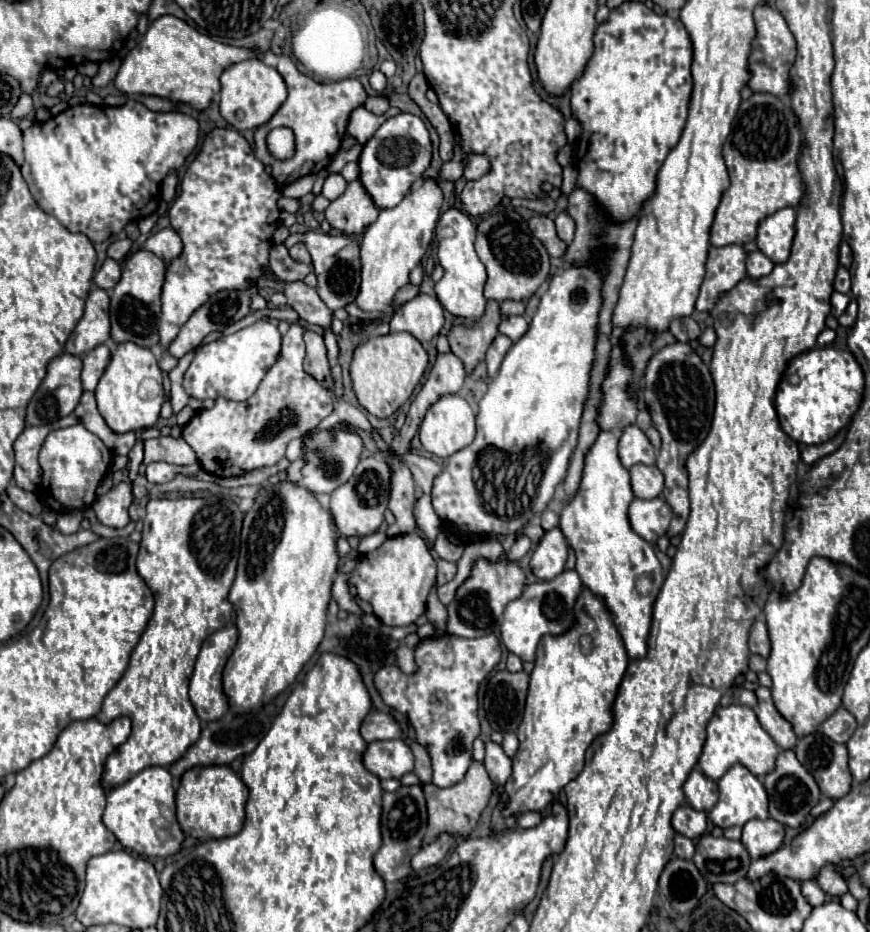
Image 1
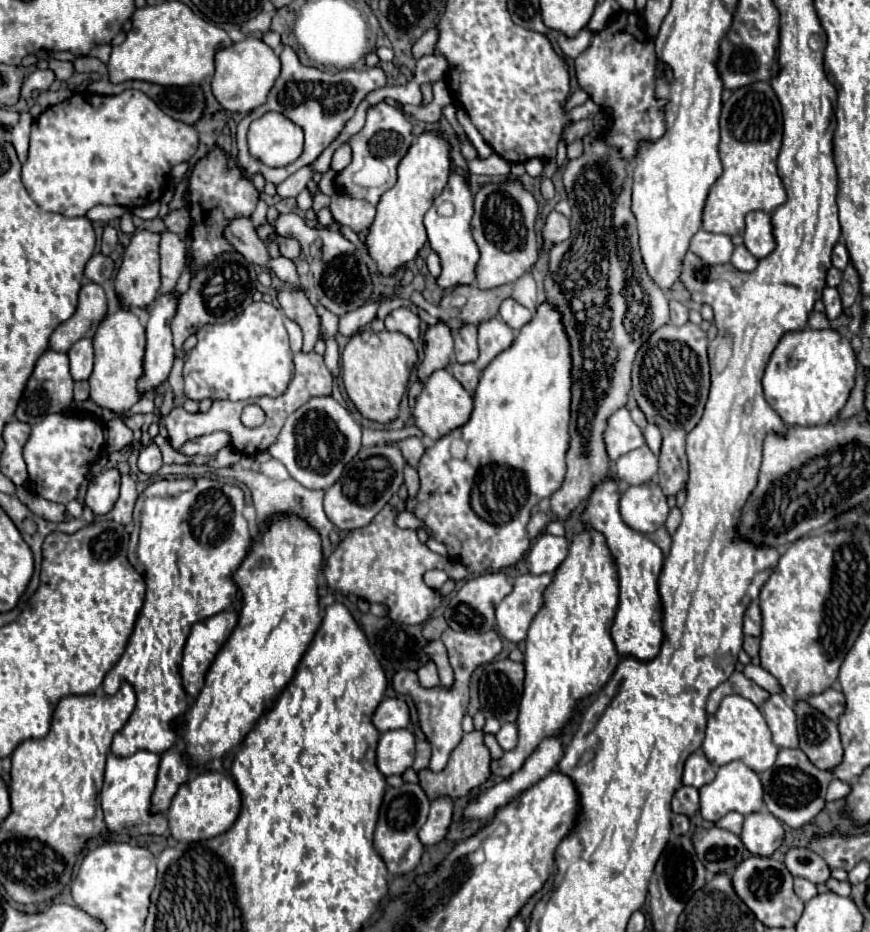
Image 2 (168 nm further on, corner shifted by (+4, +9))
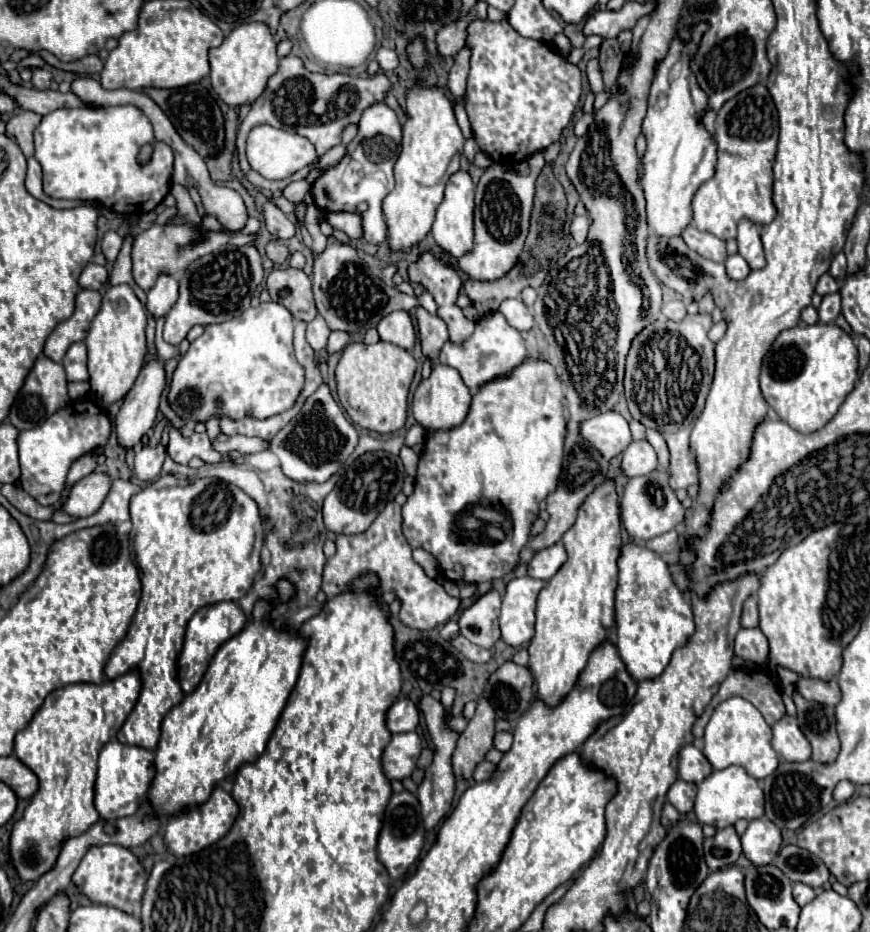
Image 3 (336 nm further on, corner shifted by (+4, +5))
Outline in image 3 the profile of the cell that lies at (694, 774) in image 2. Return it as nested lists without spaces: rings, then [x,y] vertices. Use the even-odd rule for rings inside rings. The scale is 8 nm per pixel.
[[[688,744],[680,750],[680,764],[678,764],[678,776],[686,782],[702,782],[712,774],[710,762],[704,758],[698,746]]]

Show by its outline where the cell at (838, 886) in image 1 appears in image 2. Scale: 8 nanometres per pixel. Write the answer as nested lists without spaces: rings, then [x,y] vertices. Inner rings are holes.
[[[790,848],[786,852],[784,864],[792,876],[806,878],[812,884],[824,884],[830,878],[830,868],[810,848]]]

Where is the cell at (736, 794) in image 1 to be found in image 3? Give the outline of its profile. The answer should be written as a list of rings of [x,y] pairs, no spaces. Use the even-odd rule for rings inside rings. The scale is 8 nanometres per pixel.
[[[728,766],[724,770],[712,772],[706,780],[698,784],[698,796],[694,802],[694,814],[700,824],[710,824],[714,828],[732,826],[736,820],[754,820],[764,816],[764,792],[758,780],[748,776],[742,766]]]

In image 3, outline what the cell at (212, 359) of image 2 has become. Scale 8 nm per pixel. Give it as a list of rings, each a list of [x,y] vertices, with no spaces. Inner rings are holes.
[[[264,302],[258,308],[248,308],[240,318],[210,324],[204,328],[204,334],[190,344],[190,350],[180,358],[178,368],[172,374],[168,402],[176,410],[180,418],[192,418],[194,422],[206,422],[208,416],[230,416],[230,418],[270,418],[288,410],[302,386],[304,386],[304,370],[296,364],[294,348],[292,348],[292,314],[278,302]]]

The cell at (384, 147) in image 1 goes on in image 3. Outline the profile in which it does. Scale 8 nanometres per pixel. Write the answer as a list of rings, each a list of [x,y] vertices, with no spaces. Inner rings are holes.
[[[384,102],[374,104],[362,112],[362,120],[358,124],[356,138],[348,144],[348,154],[342,158],[342,162],[334,168],[328,168],[316,182],[314,182],[314,202],[324,212],[354,212],[354,208],[360,202],[368,204],[368,210],[364,212],[362,224],[364,224],[364,240],[370,244],[378,244],[386,240],[386,222],[382,216],[382,200],[384,196],[394,188],[394,174],[392,168],[400,154],[400,142],[402,142],[402,124],[392,108],[388,108]],[[370,176],[382,176],[382,180],[366,182]]]

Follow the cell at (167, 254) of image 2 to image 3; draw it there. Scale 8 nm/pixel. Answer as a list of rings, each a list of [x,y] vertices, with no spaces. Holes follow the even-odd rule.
[[[160,274],[154,288],[148,292],[148,312],[154,318],[166,316],[168,310],[174,306],[178,300],[178,280],[170,274]]]

